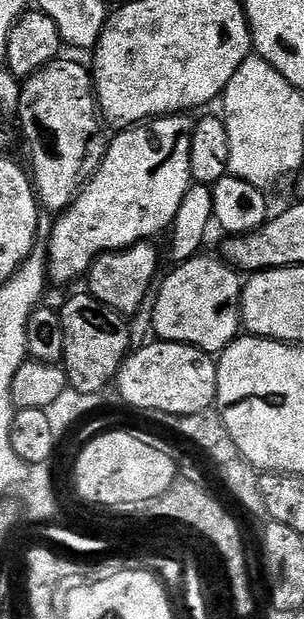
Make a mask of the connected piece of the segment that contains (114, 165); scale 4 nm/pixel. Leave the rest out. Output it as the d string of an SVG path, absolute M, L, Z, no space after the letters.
M186 113L182 114L165 114L161 118L150 119L146 124L136 124L130 128L123 128L118 131L119 134L115 139L110 139L109 145L106 147L103 160L99 167L95 169L95 175L87 181L87 185L75 195L75 199L71 201L71 205L58 215L59 218L55 222L55 227L51 230L51 242L46 243L47 261L49 263L49 278L52 283L55 282L71 282L74 278L82 279L87 273L87 269L93 265L103 254L108 254L110 250L128 250L133 244L138 242L146 242L154 239L154 234L159 234L168 229L177 216L177 210L181 206L185 194L190 189L193 179L191 176L191 131L193 122Z

